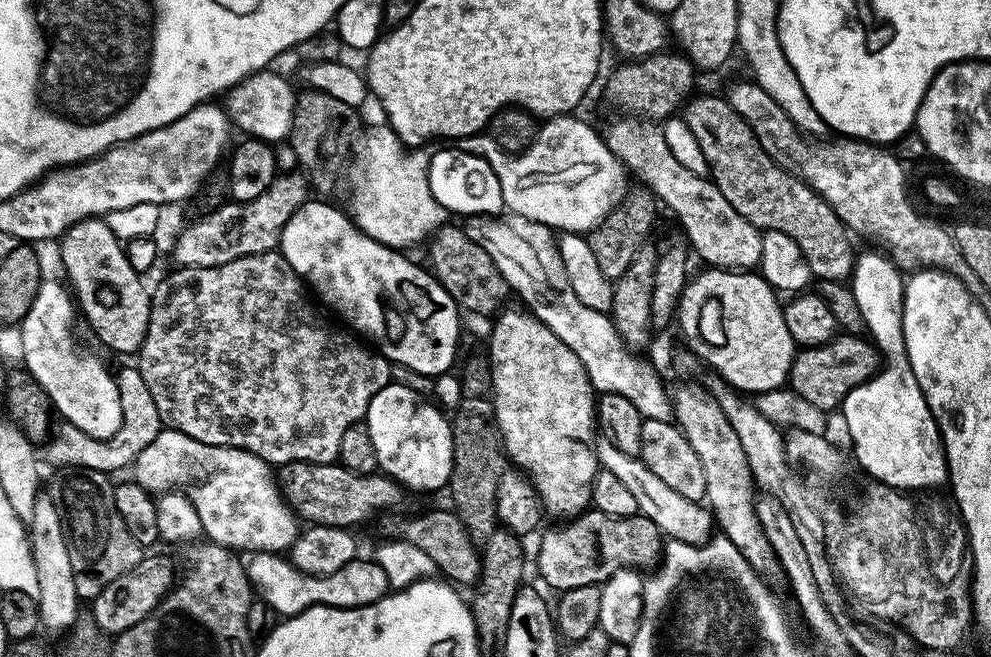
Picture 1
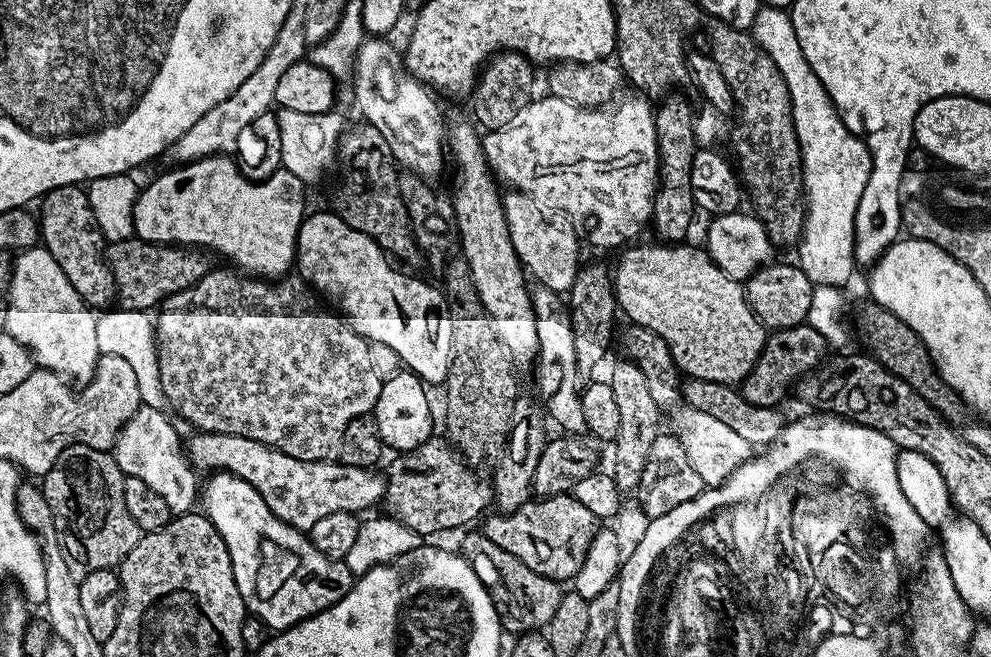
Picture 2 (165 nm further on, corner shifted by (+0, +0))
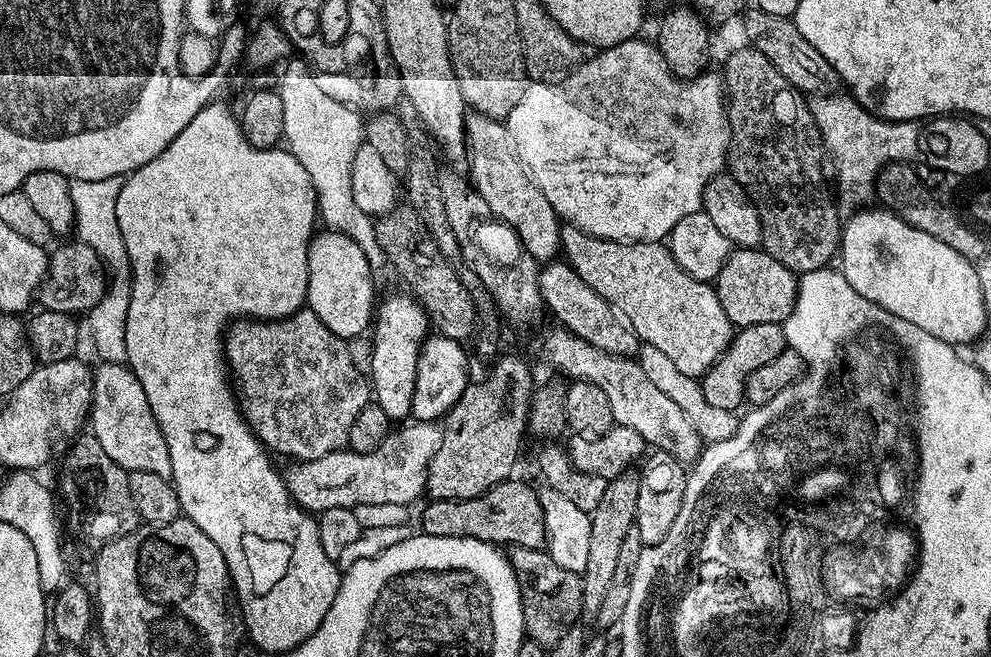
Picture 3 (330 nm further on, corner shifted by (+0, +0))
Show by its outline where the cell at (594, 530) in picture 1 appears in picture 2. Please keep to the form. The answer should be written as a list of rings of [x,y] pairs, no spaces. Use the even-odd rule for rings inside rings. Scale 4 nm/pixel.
[[[570,494],[532,498],[518,510],[495,515],[483,521],[484,536],[549,582],[571,581],[576,577],[598,531],[596,516]]]

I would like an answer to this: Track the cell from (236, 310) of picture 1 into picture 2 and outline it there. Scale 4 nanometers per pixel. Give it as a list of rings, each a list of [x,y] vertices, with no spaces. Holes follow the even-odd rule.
[[[210,270],[194,287],[169,296],[159,311],[155,313],[156,357],[160,367],[162,390],[168,399],[168,408],[176,411],[175,415],[179,419],[190,422],[193,429],[202,432],[234,434],[242,438],[250,438],[254,442],[262,442],[267,448],[277,448],[282,454],[290,454],[290,458],[299,460],[335,461],[340,455],[342,434],[346,434],[346,426],[350,426],[350,422],[354,418],[369,415],[378,402],[382,381],[373,373],[369,361],[369,342],[359,336],[347,320],[341,318],[335,311],[327,312],[316,301],[317,293],[304,280],[280,278],[273,282],[268,278],[257,278],[251,274],[232,272]]]

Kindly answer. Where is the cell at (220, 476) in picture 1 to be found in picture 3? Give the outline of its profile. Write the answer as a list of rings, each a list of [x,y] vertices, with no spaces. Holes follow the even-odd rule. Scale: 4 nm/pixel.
[[[408,422],[403,426],[397,427],[395,430],[389,432],[388,437],[382,442],[382,446],[378,446],[374,450],[370,450],[366,454],[358,454],[351,450],[341,450],[338,452],[331,452],[326,454],[322,458],[314,458],[313,460],[301,460],[293,463],[292,469],[286,472],[286,483],[288,486],[288,492],[292,495],[292,500],[298,505],[298,507],[304,509],[305,512],[313,514],[319,514],[330,510],[334,506],[342,506],[343,508],[351,508],[353,510],[359,509],[359,504],[408,504],[411,500],[416,500],[421,495],[425,495],[426,489],[424,483],[428,477],[428,467],[430,462],[434,458],[434,454],[440,449],[440,433],[442,431],[441,425],[436,422]]]

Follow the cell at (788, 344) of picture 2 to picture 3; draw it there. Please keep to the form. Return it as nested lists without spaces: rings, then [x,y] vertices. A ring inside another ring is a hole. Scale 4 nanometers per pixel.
[[[762,322],[758,326],[746,326],[739,329],[728,343],[728,349],[723,352],[707,372],[699,377],[698,383],[702,390],[702,398],[710,402],[710,406],[718,406],[718,410],[735,413],[739,404],[745,403],[744,383],[746,378],[758,370],[758,366],[766,366],[773,358],[778,358],[786,350],[784,330],[779,324]]]

